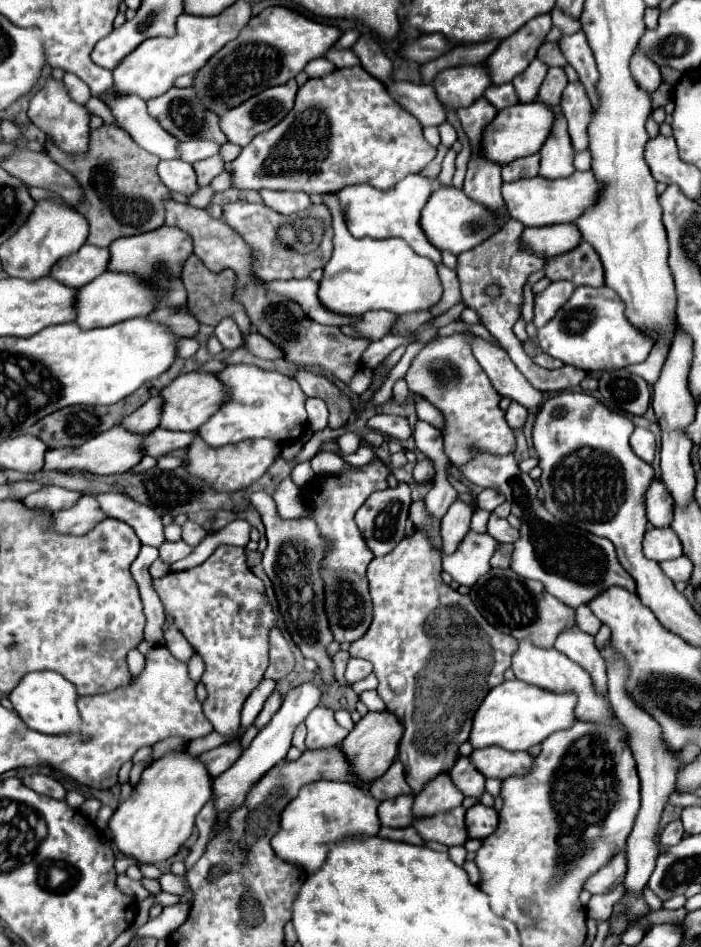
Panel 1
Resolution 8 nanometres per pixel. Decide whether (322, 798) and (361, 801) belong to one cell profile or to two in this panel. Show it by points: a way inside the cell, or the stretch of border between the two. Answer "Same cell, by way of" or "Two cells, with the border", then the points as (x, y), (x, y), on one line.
Same cell, by way of (328, 792)

